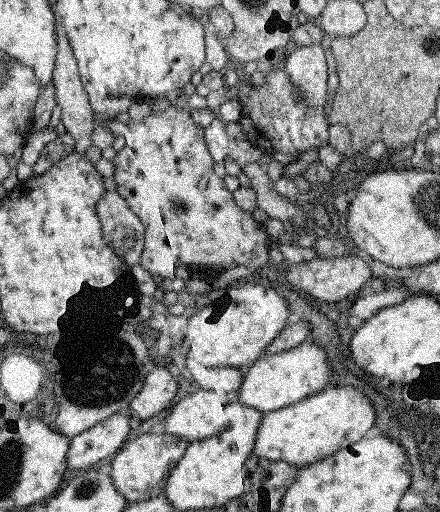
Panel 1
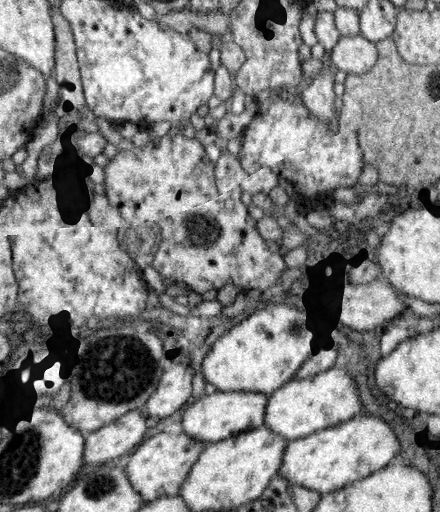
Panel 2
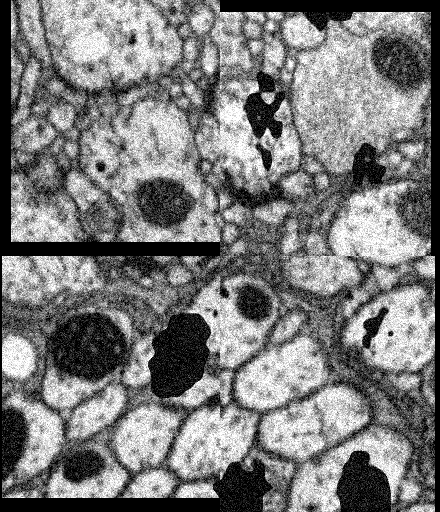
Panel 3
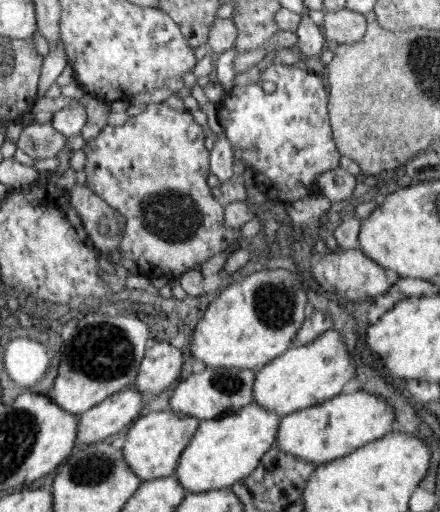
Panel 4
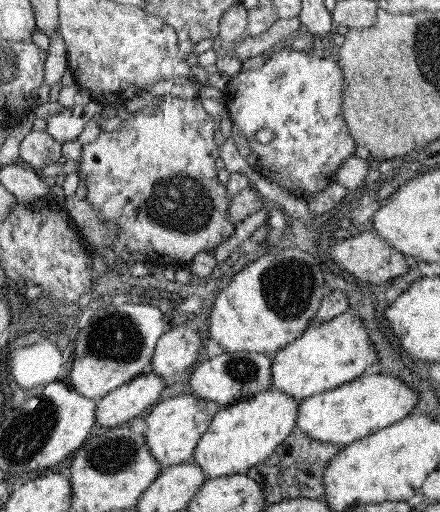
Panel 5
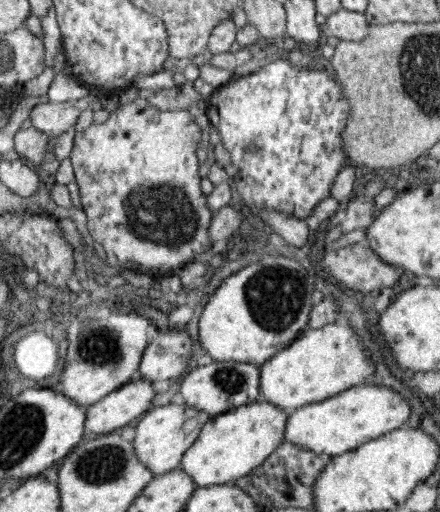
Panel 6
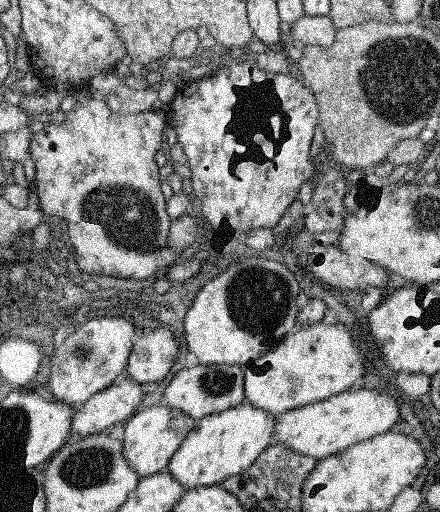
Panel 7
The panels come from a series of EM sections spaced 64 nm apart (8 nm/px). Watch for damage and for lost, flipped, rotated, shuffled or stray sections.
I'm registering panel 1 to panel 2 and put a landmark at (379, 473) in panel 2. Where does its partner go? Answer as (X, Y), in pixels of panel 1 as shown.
(360, 440)

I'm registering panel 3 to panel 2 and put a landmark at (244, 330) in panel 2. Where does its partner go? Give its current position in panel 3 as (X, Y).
(210, 298)

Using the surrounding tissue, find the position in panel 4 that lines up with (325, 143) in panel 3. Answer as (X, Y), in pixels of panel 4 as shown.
(360, 140)

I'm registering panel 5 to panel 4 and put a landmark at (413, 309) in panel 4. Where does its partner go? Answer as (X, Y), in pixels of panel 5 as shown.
(426, 294)

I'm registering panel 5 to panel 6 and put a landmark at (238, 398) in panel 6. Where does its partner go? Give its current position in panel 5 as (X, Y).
(252, 385)

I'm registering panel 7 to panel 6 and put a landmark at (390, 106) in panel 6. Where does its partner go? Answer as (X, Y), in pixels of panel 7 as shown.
(355, 111)

